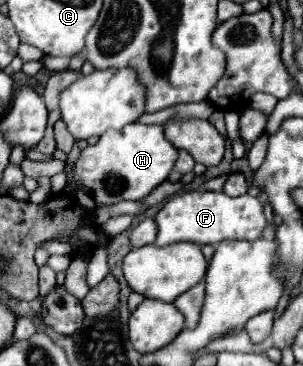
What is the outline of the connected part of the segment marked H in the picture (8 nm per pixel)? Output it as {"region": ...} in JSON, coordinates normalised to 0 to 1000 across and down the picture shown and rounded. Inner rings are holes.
{"region":[[[429,336],[396,358],[350,358],[317,396],[290,396],[244,451],[244,489],[297,522],[323,560],[469,544],[502,527],[581,445],[587,407],[541,374],[535,342]]]}

